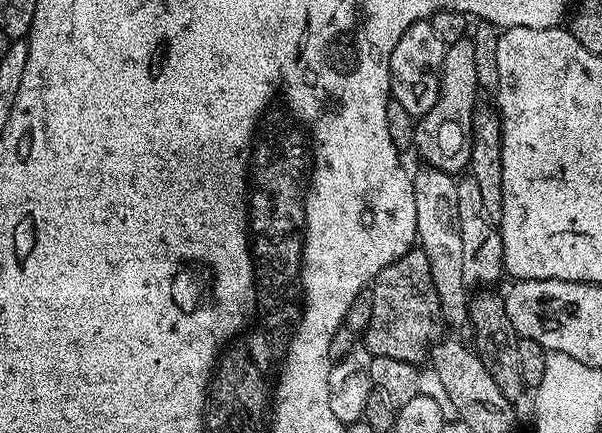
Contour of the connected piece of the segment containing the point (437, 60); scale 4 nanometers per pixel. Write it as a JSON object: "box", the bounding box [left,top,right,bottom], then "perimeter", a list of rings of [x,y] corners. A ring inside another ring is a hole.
{"box":[389,20,446,118],"perimeter":[[[429,20],[411,24],[403,36],[399,36],[399,44],[395,44],[395,52],[391,52],[389,65],[389,93],[392,101],[403,104],[407,112],[414,118],[422,118],[435,106],[440,94],[441,69],[443,68],[446,45],[435,34]]]}

